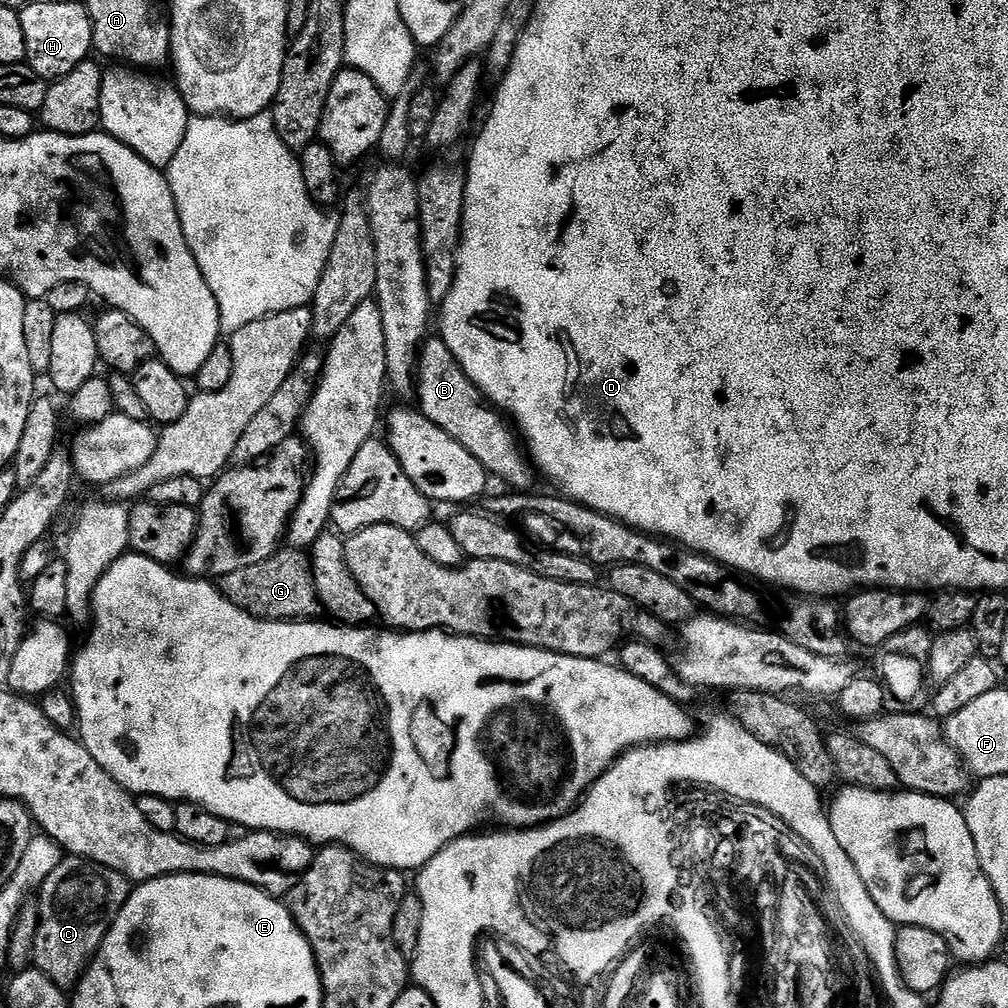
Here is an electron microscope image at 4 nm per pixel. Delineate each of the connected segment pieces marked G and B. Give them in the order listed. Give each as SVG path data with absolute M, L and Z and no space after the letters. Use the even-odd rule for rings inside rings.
M291 546L278 550L270 558L258 562L254 566L246 566L246 570L234 570L234 574L226 574L219 577L218 587L220 593L234 606L238 606L243 612L257 616L259 620L275 620L277 622L304 622L309 618L321 615L322 605L318 598L318 590L314 586L314 574L312 573L312 561L309 553L297 550Z
M439 335L425 339L419 353L414 373L414 392L420 395L419 411L424 413L434 426L446 430L454 442L466 446L478 462L488 471L489 477L505 480L512 490L528 490L532 484L534 468L526 459L525 449L509 421L488 403L488 399L466 378L462 366ZM509 428L509 429L508 429ZM525 460L525 461L524 461Z

